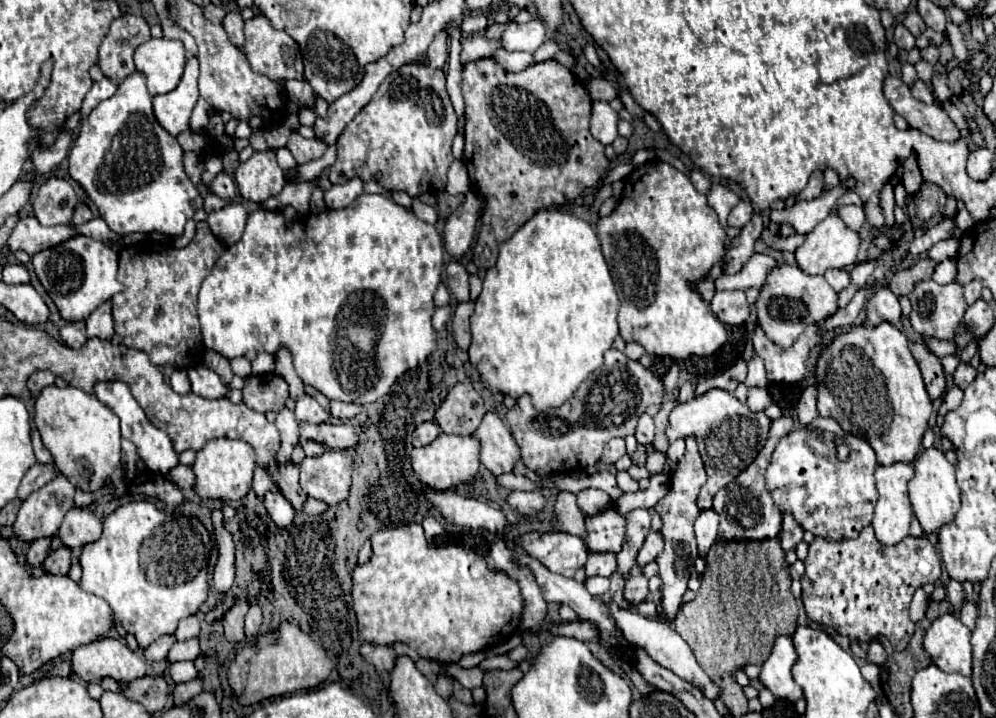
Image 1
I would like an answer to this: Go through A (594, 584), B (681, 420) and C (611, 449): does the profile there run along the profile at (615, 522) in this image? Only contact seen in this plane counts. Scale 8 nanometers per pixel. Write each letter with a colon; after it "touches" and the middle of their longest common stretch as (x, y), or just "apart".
A: apart
B: apart
C: apart

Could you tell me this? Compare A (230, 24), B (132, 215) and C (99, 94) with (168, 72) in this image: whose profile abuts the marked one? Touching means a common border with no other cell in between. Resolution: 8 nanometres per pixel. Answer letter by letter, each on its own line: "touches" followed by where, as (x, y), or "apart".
A: apart
B: touches (146, 81)
C: apart

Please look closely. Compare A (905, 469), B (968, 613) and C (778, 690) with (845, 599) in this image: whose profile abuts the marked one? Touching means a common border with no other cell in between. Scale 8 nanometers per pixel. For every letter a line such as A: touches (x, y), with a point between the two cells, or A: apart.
A: touches (885, 544)
B: apart
C: apart

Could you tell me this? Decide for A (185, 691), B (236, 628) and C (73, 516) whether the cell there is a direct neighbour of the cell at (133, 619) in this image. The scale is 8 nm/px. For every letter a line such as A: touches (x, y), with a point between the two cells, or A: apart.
A: apart
B: apart
C: touches (99, 538)

